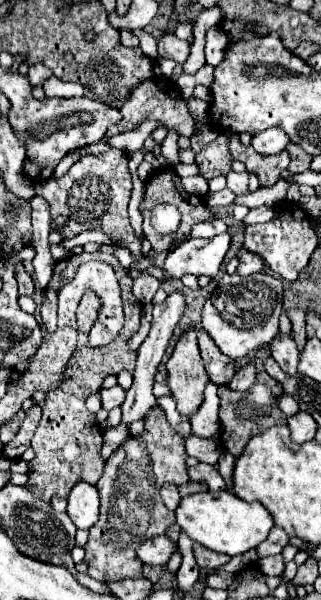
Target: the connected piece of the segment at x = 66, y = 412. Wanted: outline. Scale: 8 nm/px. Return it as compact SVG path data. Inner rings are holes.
M99 252L99 254L79 254L79 256L69 256L61 262L55 264L52 278L47 286L47 302L43 302L41 306L41 316L43 316L43 326L47 332L55 330L57 324L57 293L61 286L73 280L77 268L83 262L89 260L101 260L107 262L119 280L121 286L121 296L123 296L123 310L125 310L125 326L121 330L121 334L117 336L117 340L113 344L101 346L101 348L91 348L87 342L87 334L79 336L77 348L73 352L73 356L69 358L65 370L63 370L63 380L59 384L59 388L47 392L47 400L43 406L43 418L39 422L39 428L31 440L31 448L35 450L35 458L33 462L29 462L29 482L27 482L27 490L31 494L35 494L39 500L51 502L53 496L59 498L67 498L67 494L71 492L71 488L77 482L87 482L95 485L101 474L103 474L103 466L105 460L101 458L101 446L103 446L103 430L97 424L97 416L93 412L87 410L85 400L87 396L91 396L97 388L101 388L103 378L111 372L121 372L123 368L133 372L135 368L135 360L137 360L137 352L131 350L127 346L129 338L139 330L139 318L141 318L141 310L143 304L133 296L131 292L131 284L133 280L127 276L127 270L119 264L119 260L107 252Z

